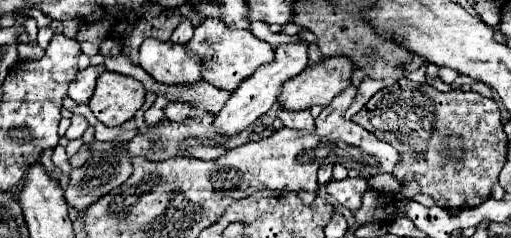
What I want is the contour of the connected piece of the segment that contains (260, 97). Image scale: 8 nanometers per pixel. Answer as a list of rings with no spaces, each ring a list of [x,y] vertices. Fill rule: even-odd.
[[[305,40],[293,44],[279,44],[275,50],[275,60],[257,68],[257,72],[249,76],[249,80],[243,80],[239,88],[231,94],[231,98],[225,102],[225,108],[221,108],[221,112],[213,116],[213,126],[217,128],[219,138],[231,138],[239,134],[241,130],[251,126],[259,116],[267,114],[277,100],[283,82],[297,76],[301,70],[307,68],[307,64],[309,64],[309,44]]]

